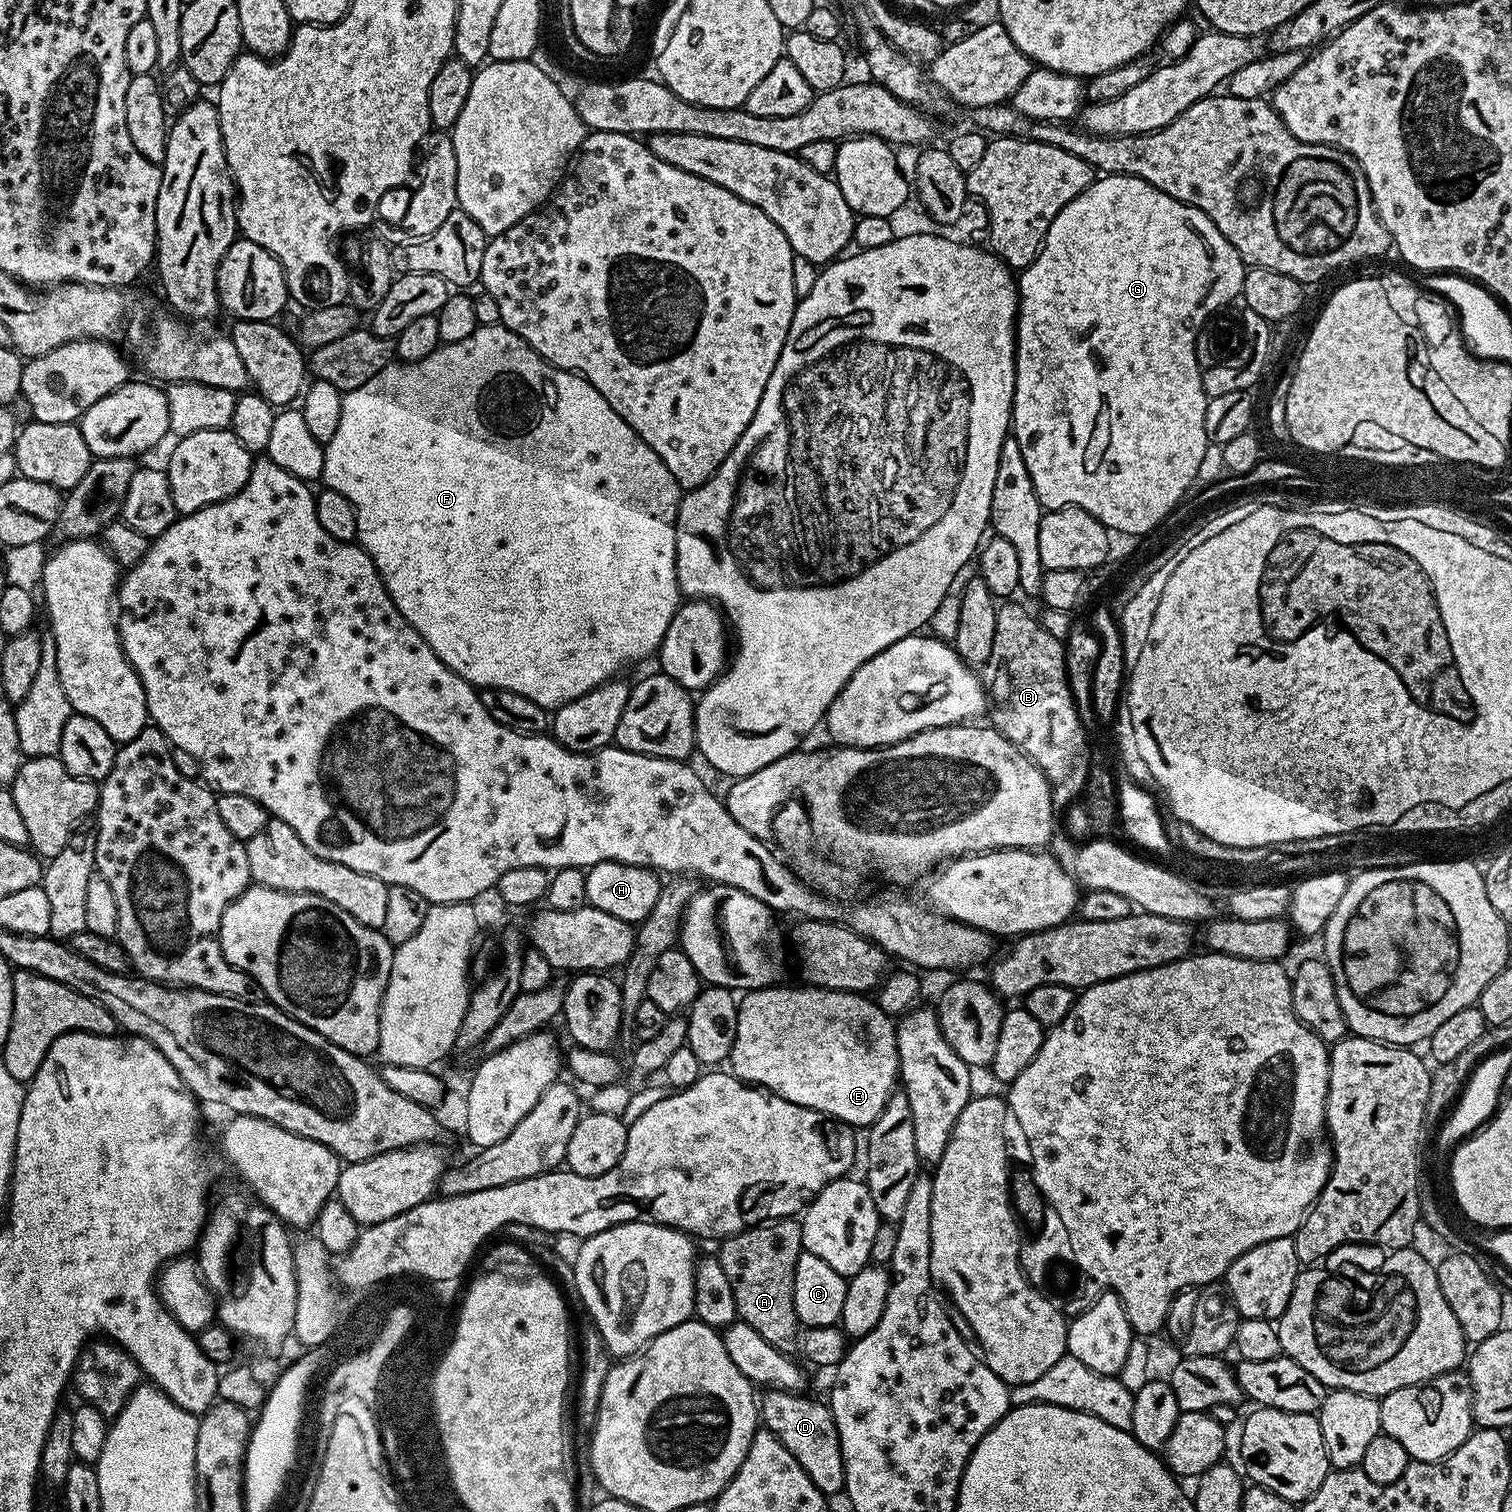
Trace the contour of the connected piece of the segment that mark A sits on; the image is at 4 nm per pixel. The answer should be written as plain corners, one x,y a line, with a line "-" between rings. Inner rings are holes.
796,1218
773,1220
767,1224
757,1224
736,1236
729,1236
719,1245
718,1259
730,1280
730,1288
734,1294
734,1306
737,1317
745,1320
770,1346
779,1352
795,1353
798,1348
798,1337
802,1332
802,1325
798,1314
794,1310
794,1266
798,1262
804,1239
800,1233
801,1221

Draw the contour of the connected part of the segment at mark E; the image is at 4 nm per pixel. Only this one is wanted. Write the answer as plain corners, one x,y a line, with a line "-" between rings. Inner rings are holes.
784,987
753,988
739,997
738,1030
730,1057
732,1075
745,1084
765,1089
786,1102
812,1108
853,1129
867,1129
882,1114
887,1100
898,1088
900,1063
893,1017
884,1013
875,999
858,992

